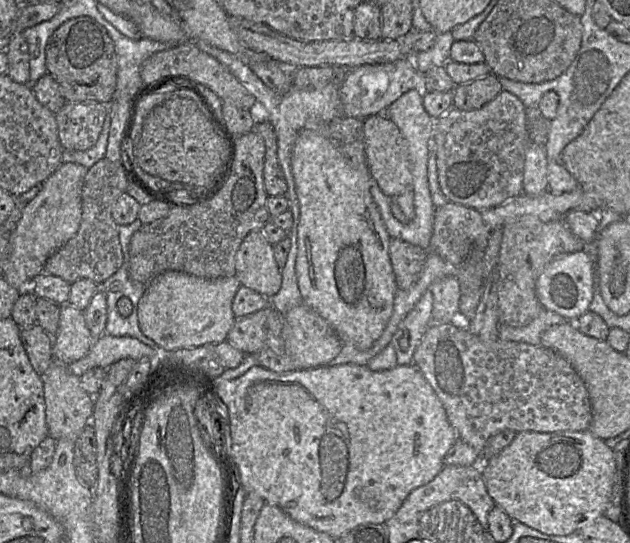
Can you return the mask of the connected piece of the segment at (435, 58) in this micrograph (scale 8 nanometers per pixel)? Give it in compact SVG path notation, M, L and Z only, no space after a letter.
M451 31L438 33L434 45L429 50L412 57L417 70L424 74L424 92L454 91L456 84L444 66L450 60L450 50L454 41Z

